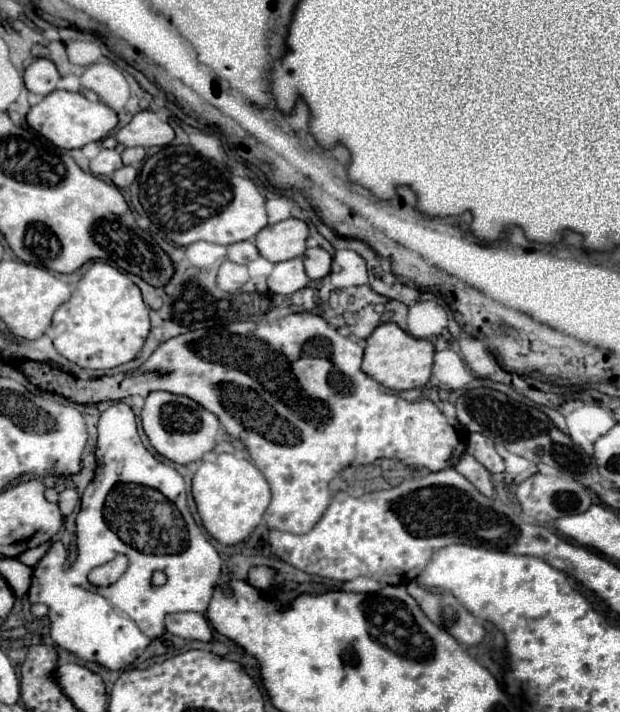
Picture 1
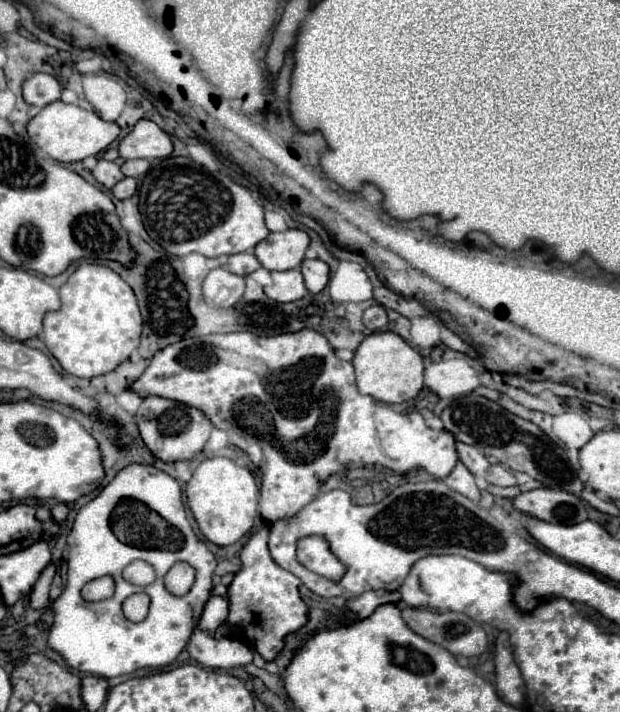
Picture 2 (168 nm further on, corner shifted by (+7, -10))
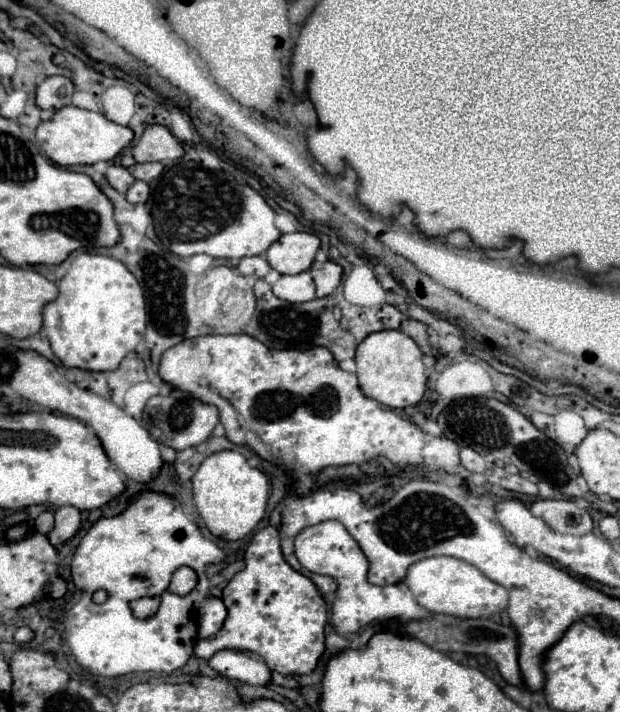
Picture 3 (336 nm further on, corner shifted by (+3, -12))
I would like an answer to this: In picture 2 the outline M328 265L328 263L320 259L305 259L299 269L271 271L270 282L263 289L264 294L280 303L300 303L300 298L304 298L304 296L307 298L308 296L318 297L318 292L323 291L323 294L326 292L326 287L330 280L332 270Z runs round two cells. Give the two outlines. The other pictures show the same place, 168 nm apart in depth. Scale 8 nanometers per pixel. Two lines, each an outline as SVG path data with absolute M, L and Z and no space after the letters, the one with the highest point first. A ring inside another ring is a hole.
M305 259L299 269L302 271L305 286L312 297L318 297L318 292L326 292L330 280L331 268L320 259Z
M296 268L271 271L270 282L265 285L263 291L268 298L280 303L300 303L300 298L310 296L305 286L302 271Z

